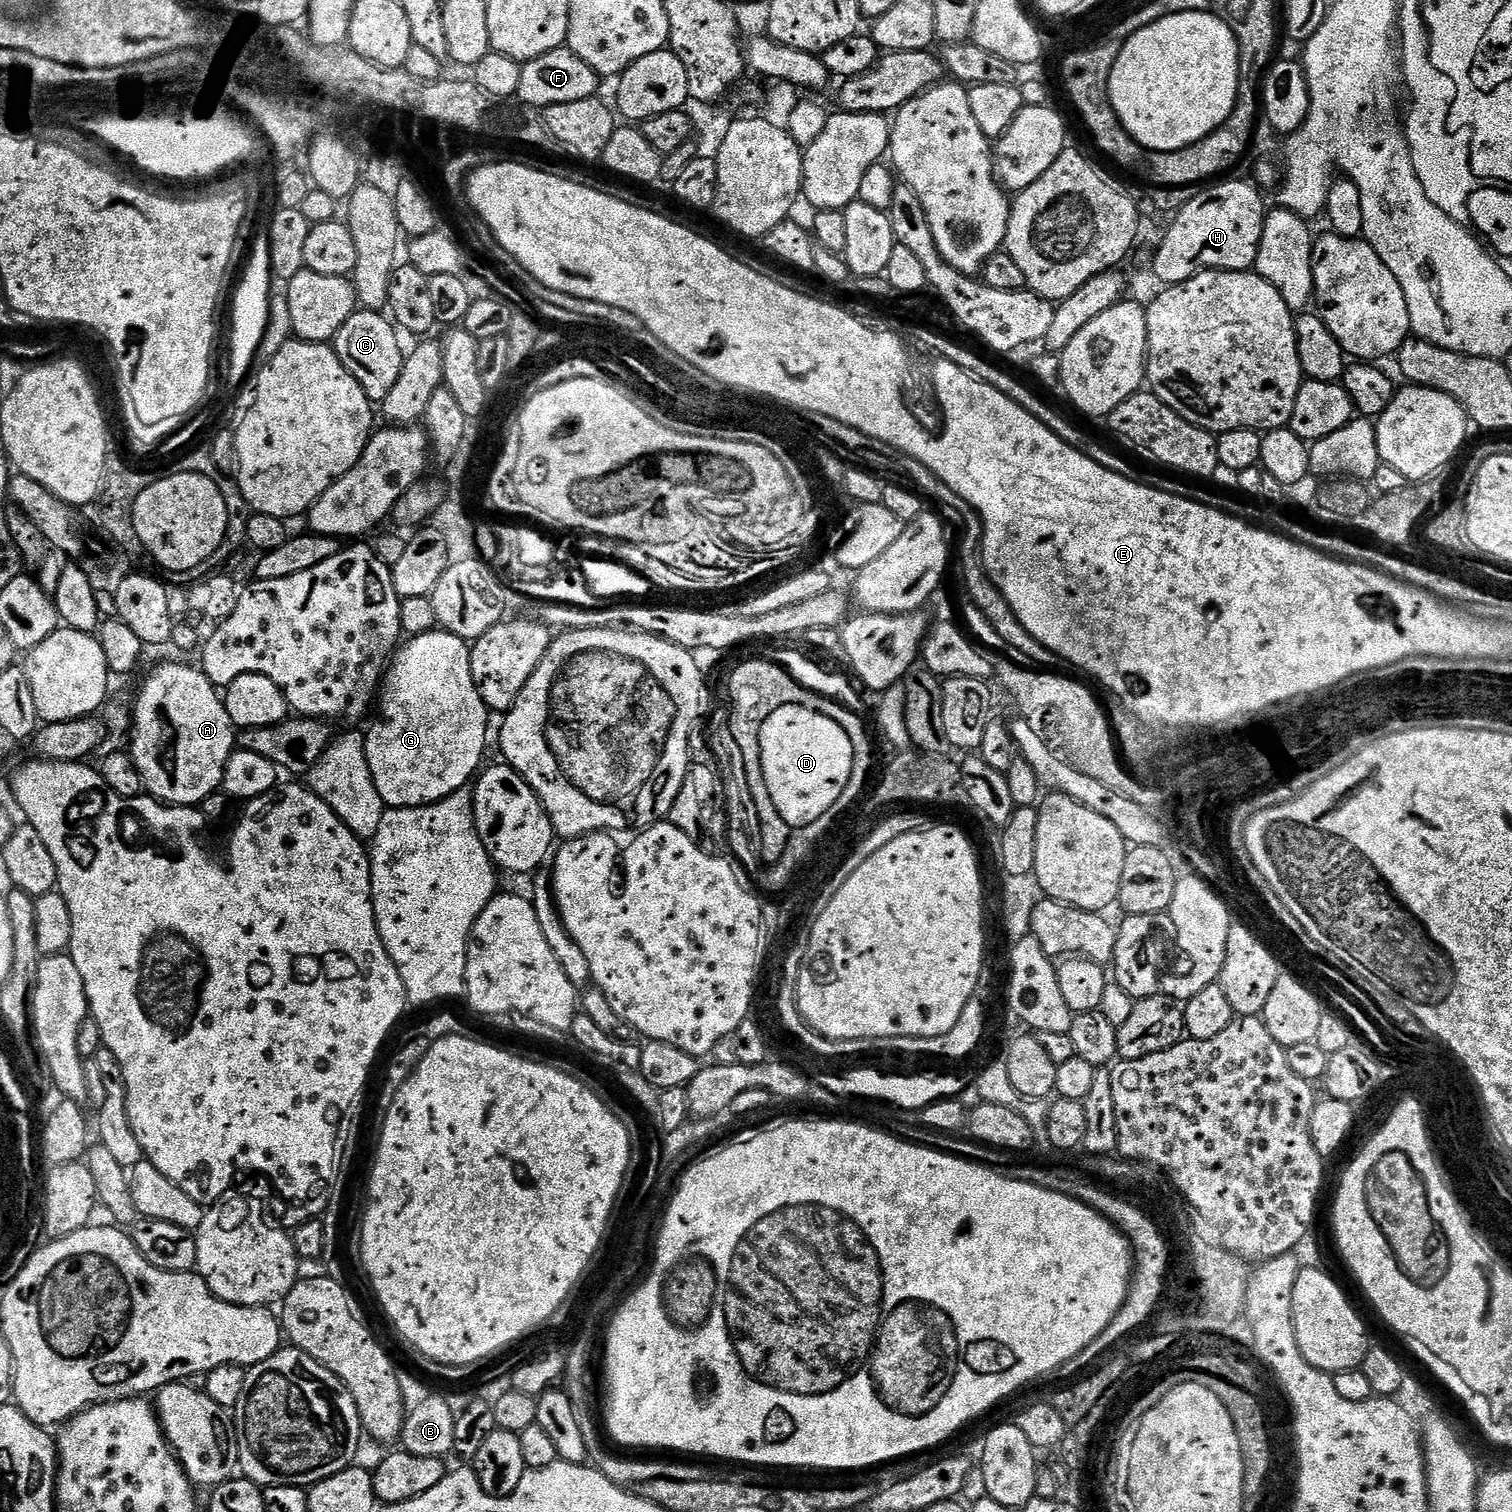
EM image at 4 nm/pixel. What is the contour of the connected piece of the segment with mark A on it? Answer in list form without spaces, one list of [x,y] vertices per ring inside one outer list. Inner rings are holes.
[[[160,664],[145,678],[144,685],[138,688],[138,691],[135,693],[135,715],[132,718],[131,738],[132,748],[130,747],[130,755],[138,766],[138,772],[144,783],[147,795],[155,796],[157,800],[167,802],[173,806],[179,806],[179,804],[199,806],[211,792],[217,791],[223,785],[226,762],[232,757],[232,753],[238,744],[238,729],[232,723],[230,714],[226,710],[223,695],[218,691],[216,685],[210,682],[210,678],[203,670],[199,667],[191,668],[188,664]]]

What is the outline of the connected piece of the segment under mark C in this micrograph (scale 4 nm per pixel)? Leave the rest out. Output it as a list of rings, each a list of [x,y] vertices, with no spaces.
[[[357,310],[338,330],[334,347],[338,358],[350,370],[350,374],[366,390],[369,400],[382,402],[390,390],[394,390],[394,382],[398,382],[398,374],[402,374],[406,348],[400,345],[401,333],[397,325],[387,315],[376,310]]]

